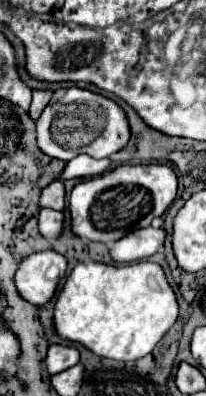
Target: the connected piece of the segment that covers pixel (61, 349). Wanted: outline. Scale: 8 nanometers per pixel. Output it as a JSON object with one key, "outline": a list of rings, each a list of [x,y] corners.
{"outline":[[[53,344],[47,352],[47,372],[57,374],[79,362],[79,350],[69,344]]]}

